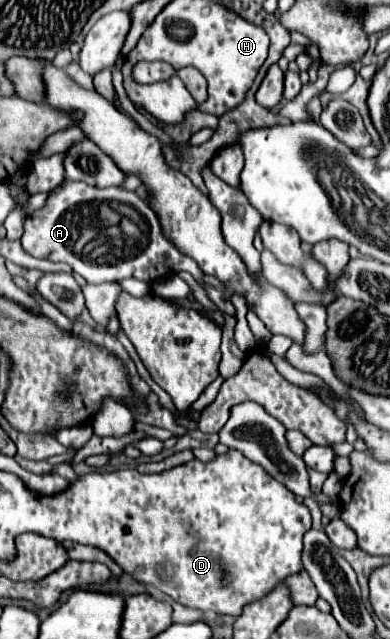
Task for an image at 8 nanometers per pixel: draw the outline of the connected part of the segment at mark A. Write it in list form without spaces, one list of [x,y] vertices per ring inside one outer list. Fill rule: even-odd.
[[[66,181],[60,189],[56,189],[56,191],[46,199],[46,205],[44,205],[42,209],[36,209],[32,215],[26,217],[21,244],[24,247],[24,251],[30,253],[32,257],[68,263],[78,275],[82,275],[82,277],[86,279],[86,283],[94,283],[94,285],[106,283],[106,281],[118,283],[118,281],[128,279],[128,277],[134,277],[134,279],[152,283],[152,281],[170,277],[170,275],[180,273],[180,271],[192,273],[192,277],[194,277],[198,283],[202,283],[202,277],[204,277],[204,273],[200,271],[200,267],[196,267],[196,263],[192,263],[192,259],[188,259],[186,255],[182,255],[182,253],[162,235],[158,217],[156,217],[154,211],[148,207],[148,203],[146,203],[142,197],[138,197],[136,193],[124,191],[124,189],[98,189],[98,187],[92,187],[92,185],[86,185],[86,183]],[[102,203],[106,203],[108,209],[112,207],[116,213],[122,215],[120,227],[118,227],[118,223],[116,223],[116,225],[100,225],[100,223],[96,223],[96,215],[100,213],[100,205],[102,205]],[[86,217],[92,217],[92,219],[94,219],[92,225],[86,225],[86,223],[88,223]]]

